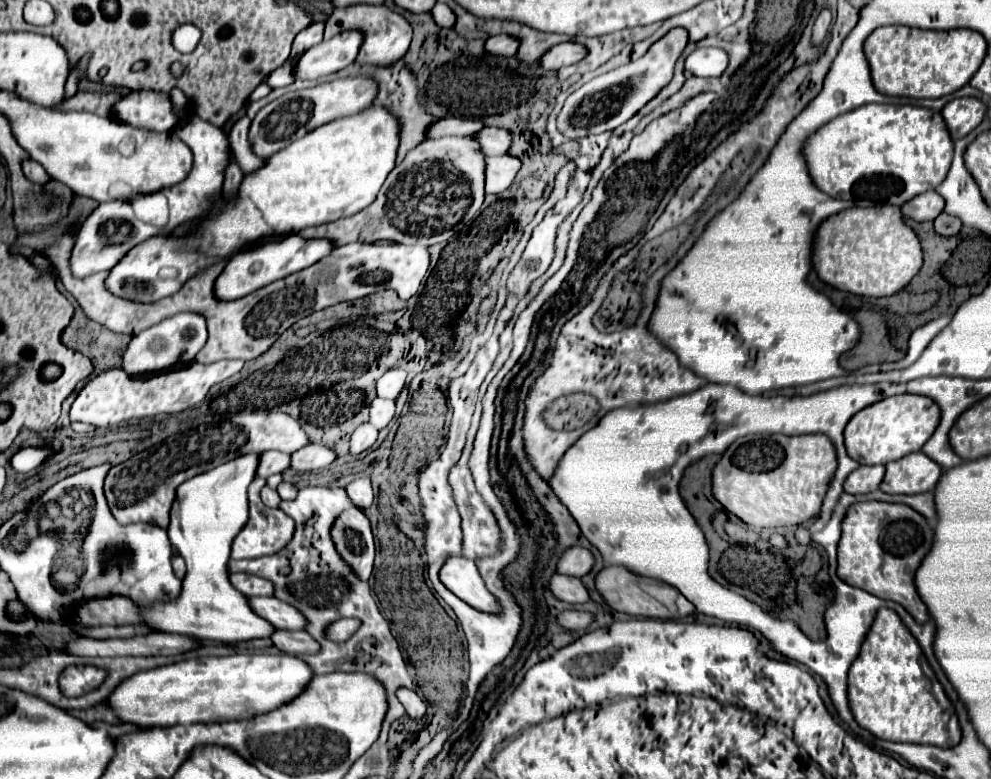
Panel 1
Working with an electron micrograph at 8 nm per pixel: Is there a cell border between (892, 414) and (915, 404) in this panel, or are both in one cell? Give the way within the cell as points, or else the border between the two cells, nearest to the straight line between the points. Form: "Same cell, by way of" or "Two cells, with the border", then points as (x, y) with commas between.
Same cell, by way of (903, 406)

